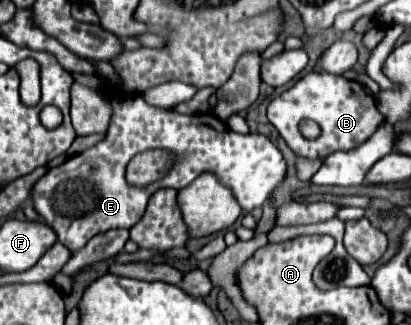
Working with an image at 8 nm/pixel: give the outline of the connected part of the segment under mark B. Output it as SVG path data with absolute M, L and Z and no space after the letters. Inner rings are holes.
M307 73L305 77L301 77L293 87L283 91L269 103L267 117L291 147L291 151L307 159L325 159L335 151L355 149L365 143L385 121L377 109L377 99L373 95L367 95L365 87L359 81L347 81L329 73ZM301 119L317 121L321 125L321 135L317 139L305 139L299 133Z

